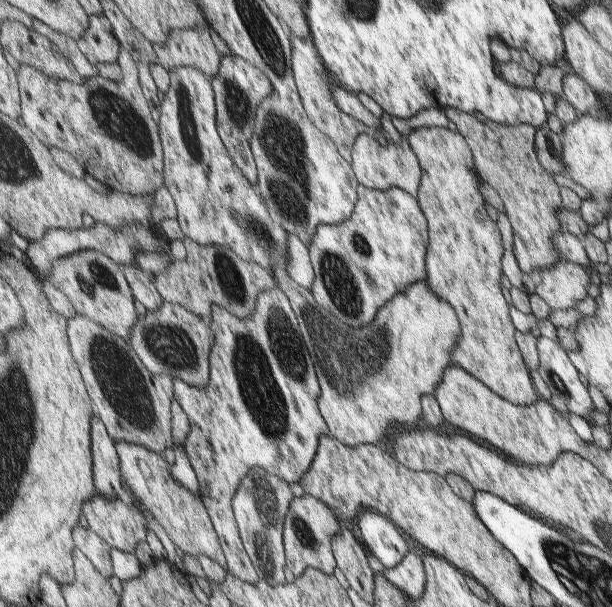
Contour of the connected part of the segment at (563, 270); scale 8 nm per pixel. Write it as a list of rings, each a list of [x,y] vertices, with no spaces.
[[[558,260],[540,273],[542,282],[535,287],[535,293],[552,309],[575,308],[577,303],[587,297],[590,274],[591,269]]]

